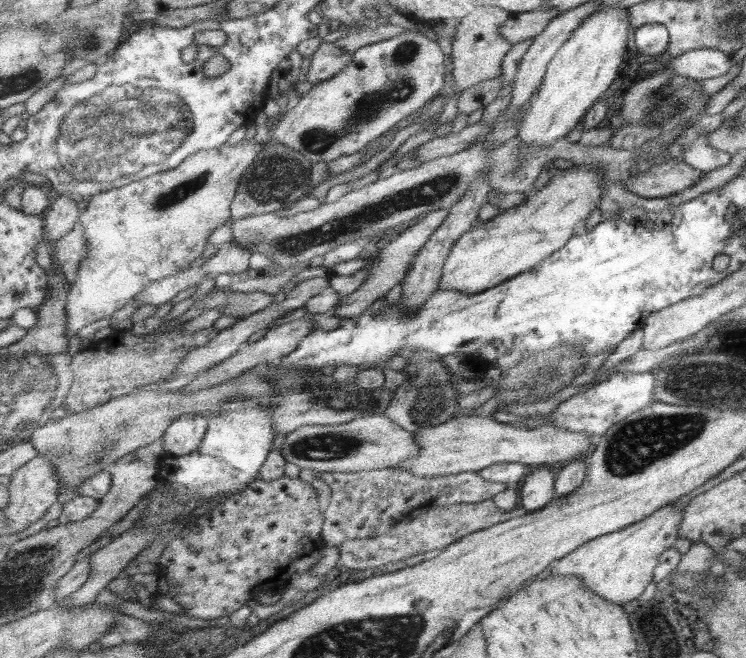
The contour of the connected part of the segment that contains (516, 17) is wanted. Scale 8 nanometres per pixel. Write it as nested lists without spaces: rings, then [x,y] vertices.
[[[547,4],[543,9],[514,14],[499,29],[501,35],[514,45],[539,36],[547,24],[559,15],[559,9]]]

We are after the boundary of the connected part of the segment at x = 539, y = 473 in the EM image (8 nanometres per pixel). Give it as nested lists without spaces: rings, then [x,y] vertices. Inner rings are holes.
[[[538,467],[529,473],[520,490],[523,507],[527,512],[537,512],[547,508],[556,494],[556,476],[547,468]]]

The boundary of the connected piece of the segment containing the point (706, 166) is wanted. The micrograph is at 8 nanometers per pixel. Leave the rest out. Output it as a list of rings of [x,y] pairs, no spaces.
[[[708,133],[697,136],[680,155],[680,161],[695,170],[706,174],[715,168],[720,168],[730,160],[729,155],[716,150],[708,142]]]

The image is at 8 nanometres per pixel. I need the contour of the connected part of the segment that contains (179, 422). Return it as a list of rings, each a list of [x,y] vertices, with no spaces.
[[[181,414],[166,430],[163,438],[166,451],[174,456],[187,456],[196,453],[209,428],[209,420],[201,414]]]

